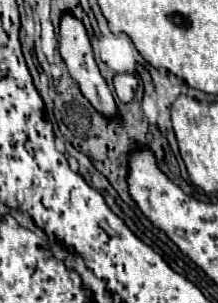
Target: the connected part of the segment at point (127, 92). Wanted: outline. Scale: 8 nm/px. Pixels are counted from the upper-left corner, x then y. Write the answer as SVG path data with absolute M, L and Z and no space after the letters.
M122 73L122 75L116 75L116 77L114 77L114 87L116 87L118 99L120 99L122 103L130 103L132 97L134 97L134 91L136 91L136 87L138 87L138 79L136 79L136 75L126 75L126 73Z

